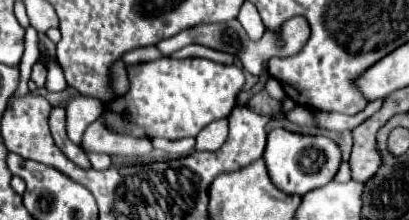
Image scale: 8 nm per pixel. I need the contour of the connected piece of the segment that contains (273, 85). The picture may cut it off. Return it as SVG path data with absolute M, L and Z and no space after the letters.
M269 77L266 81L265 88L269 95L279 102L282 102L282 100L286 96L283 87L281 86L281 83L272 77Z

